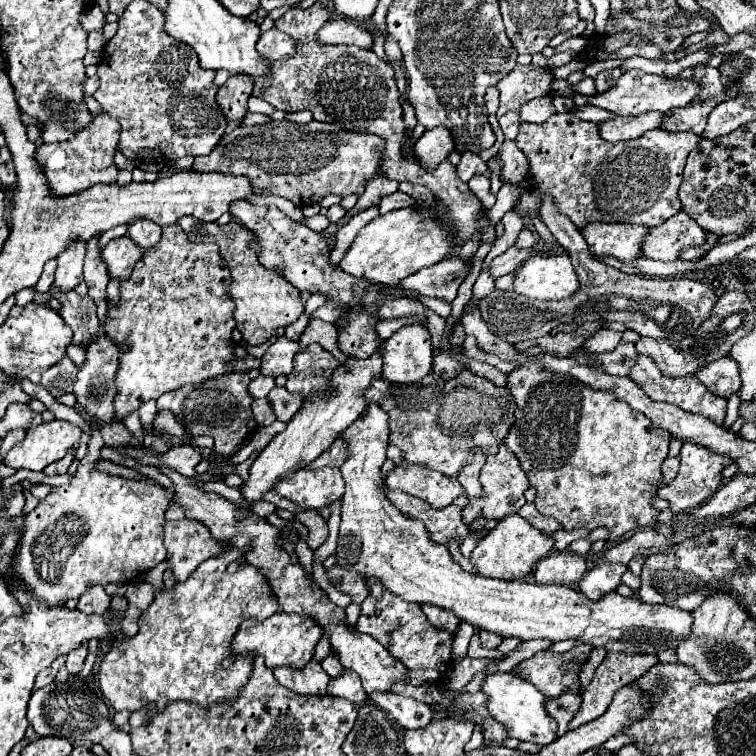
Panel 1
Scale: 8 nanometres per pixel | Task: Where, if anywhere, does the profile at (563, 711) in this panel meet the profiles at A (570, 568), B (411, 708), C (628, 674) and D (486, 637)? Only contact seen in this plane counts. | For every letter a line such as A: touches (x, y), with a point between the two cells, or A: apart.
A: apart
B: apart
C: touches (577, 710)
D: apart

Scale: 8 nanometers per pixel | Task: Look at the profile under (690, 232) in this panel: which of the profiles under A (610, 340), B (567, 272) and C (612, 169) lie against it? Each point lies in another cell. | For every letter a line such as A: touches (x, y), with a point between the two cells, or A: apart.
A: apart
B: apart
C: touches (665, 221)

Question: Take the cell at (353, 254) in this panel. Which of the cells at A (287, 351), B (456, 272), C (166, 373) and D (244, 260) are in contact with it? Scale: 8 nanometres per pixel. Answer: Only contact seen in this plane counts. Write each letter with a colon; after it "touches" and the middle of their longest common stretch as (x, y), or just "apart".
A: apart
B: touches (419, 270)
C: apart
D: apart

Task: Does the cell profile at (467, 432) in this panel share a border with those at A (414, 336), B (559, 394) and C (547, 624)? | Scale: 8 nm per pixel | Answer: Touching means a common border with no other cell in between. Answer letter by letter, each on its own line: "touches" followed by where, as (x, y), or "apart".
A: touches (404, 384)
B: touches (513, 412)
C: touches (387, 414)

